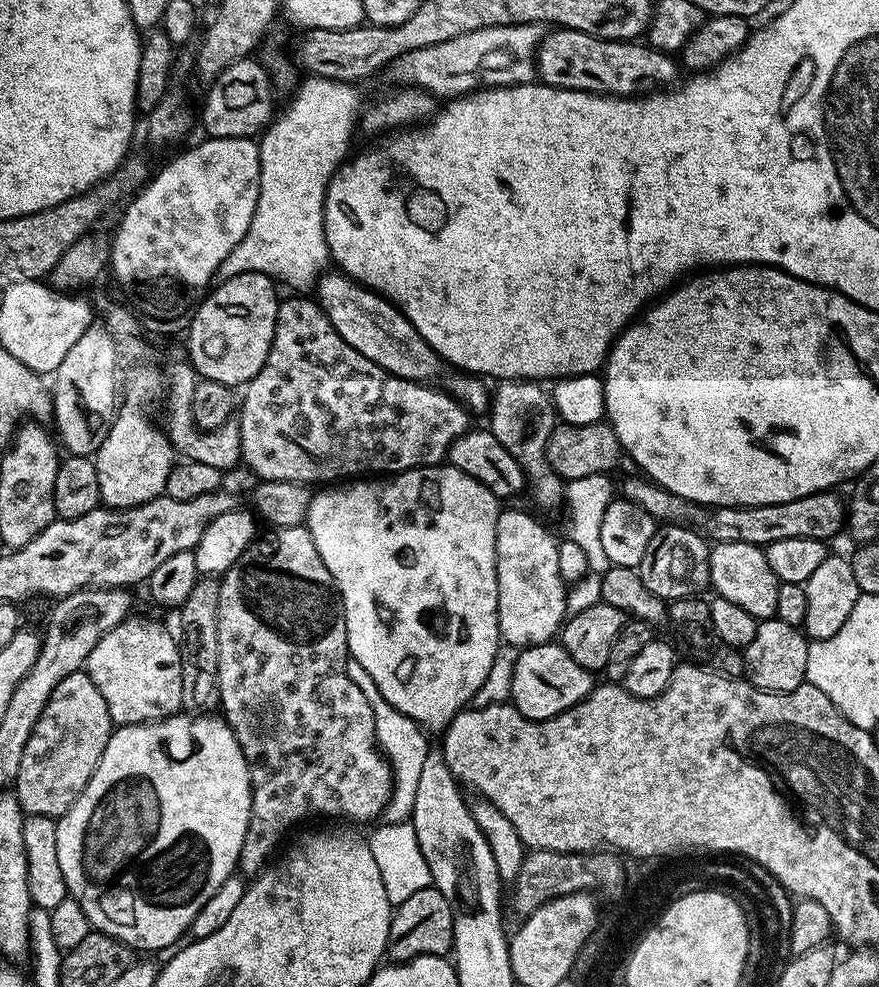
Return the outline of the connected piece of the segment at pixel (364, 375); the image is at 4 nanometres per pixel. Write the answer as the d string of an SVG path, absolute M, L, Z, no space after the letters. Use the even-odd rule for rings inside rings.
M289 296L281 301L278 314L275 316L274 338L271 342L270 354L262 370L254 379L249 380L242 392L242 399L238 404L238 423L240 425L240 454L243 463L248 463L248 468L261 481L289 480L290 482L314 485L315 480L320 482L336 482L341 478L352 478L357 474L395 474L405 472L408 468L431 468L439 465L448 455L448 448L464 432L469 431L470 413L467 408L459 404L456 399L445 392L443 387L415 384L406 379L400 379L396 375L390 375L382 370L377 363L371 362L354 350L349 343L330 325L319 304L306 296Z

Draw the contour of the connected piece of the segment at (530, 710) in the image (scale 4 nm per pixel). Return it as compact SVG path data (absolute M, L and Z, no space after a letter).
M560 643L535 644L517 655L510 700L527 720L549 720L582 702L593 687L593 673L578 666Z

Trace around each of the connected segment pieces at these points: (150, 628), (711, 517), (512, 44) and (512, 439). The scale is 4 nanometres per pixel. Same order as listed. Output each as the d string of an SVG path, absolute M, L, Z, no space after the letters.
M129 615L114 630L110 630L90 650L86 671L88 677L98 686L98 694L106 698L106 710L110 710L113 725L151 724L153 720L164 720L177 715L183 709L182 702L182 659L179 657L177 637L172 636L156 620L144 616Z
M635 474L624 484L623 499L634 502L646 510L658 522L668 526L690 528L703 534L709 541L721 544L722 542L750 542L767 546L770 542L779 542L782 538L814 538L815 540L831 541L831 536L836 536L846 524L846 504L839 500L835 491L815 492L806 498L794 498L794 502L778 502L770 506L750 506L749 508L712 508L709 510L703 504L695 504L693 500L682 498L670 490L666 490L661 484L653 484L643 475Z
M511 24L510 26L494 26L493 28L474 30L470 34L462 34L458 38L450 38L450 42L438 42L438 46L426 46L422 50L410 50L406 54L402 54L397 60L392 61L390 65L390 73L392 72L393 78L396 79L393 81L395 81L397 85L423 88L425 92L429 92L432 96L437 98L455 98L457 96L477 91L481 86L485 88L508 88L512 84L526 84L537 75L536 49L539 48L541 39L542 28L539 24Z
M505 380L495 385L490 396L487 427L514 454L518 466L522 466L525 481L532 488L532 500L540 508L556 508L565 503L565 481L557 476L546 458L548 436L556 428L558 417L547 391L539 383L530 380Z

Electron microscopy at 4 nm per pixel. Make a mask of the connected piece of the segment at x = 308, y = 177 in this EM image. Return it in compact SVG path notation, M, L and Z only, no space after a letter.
M309 75L301 79L294 89L292 101L284 113L277 115L259 137L260 145L260 193L258 206L254 206L254 218L244 240L226 254L218 273L220 280L229 280L238 274L261 272L271 276L281 285L289 284L296 294L308 294L315 289L321 276L330 268L328 232L324 229L324 199L328 184L337 168L345 163L352 144L352 131L358 128L362 111L359 87L341 80L322 80Z

